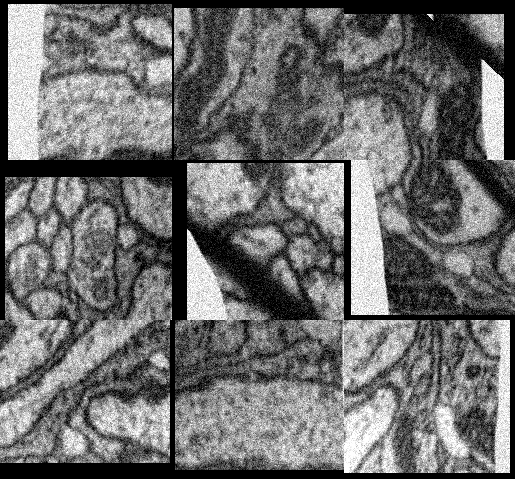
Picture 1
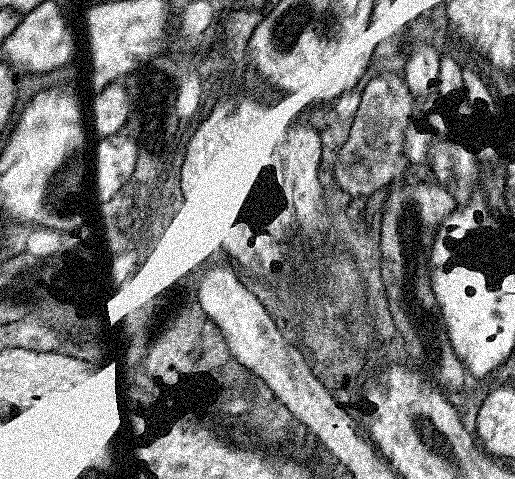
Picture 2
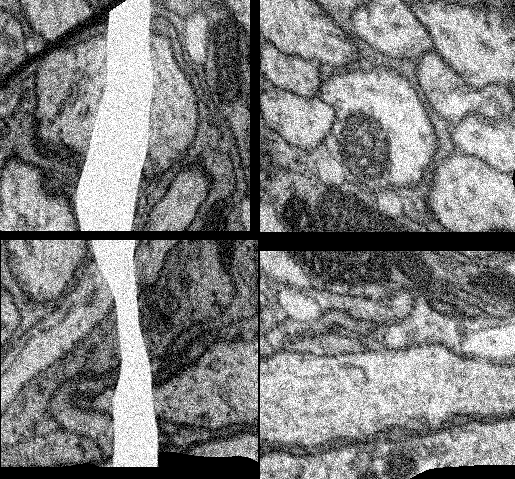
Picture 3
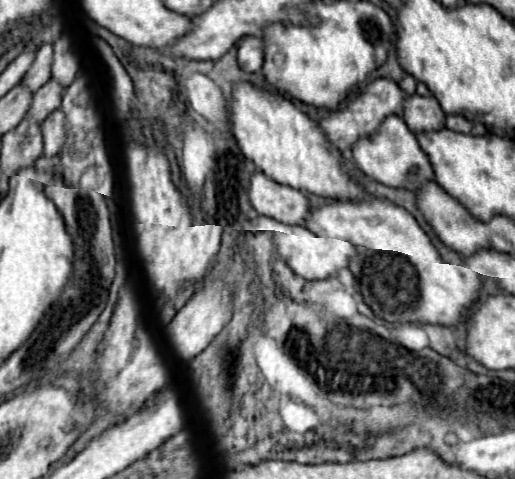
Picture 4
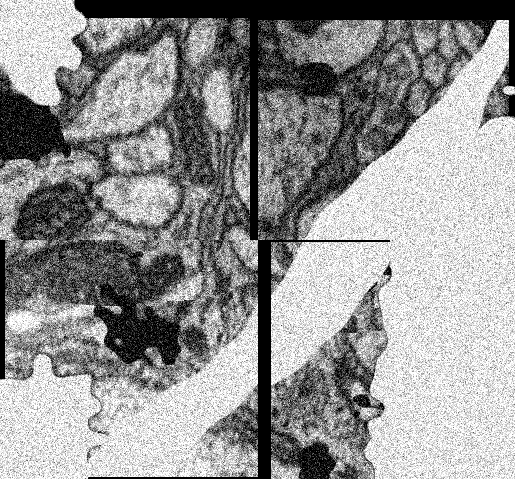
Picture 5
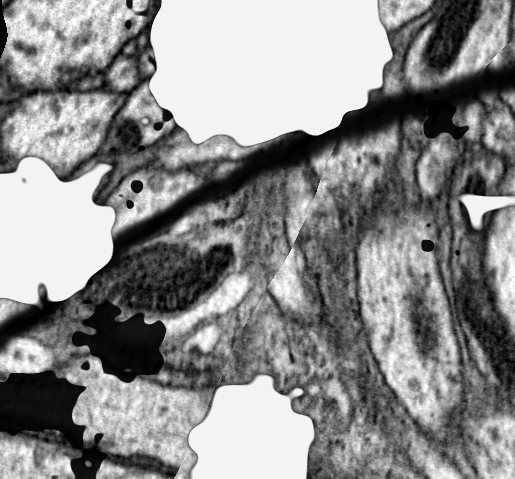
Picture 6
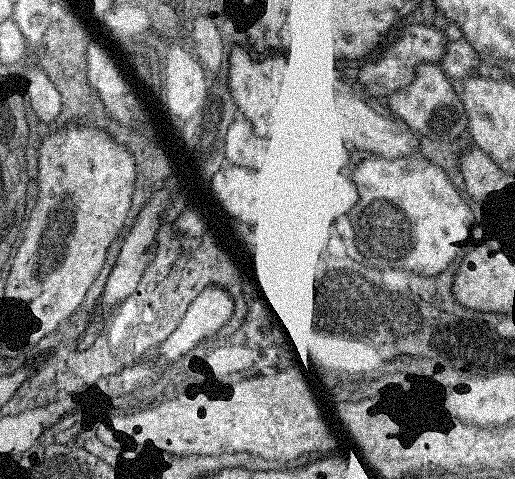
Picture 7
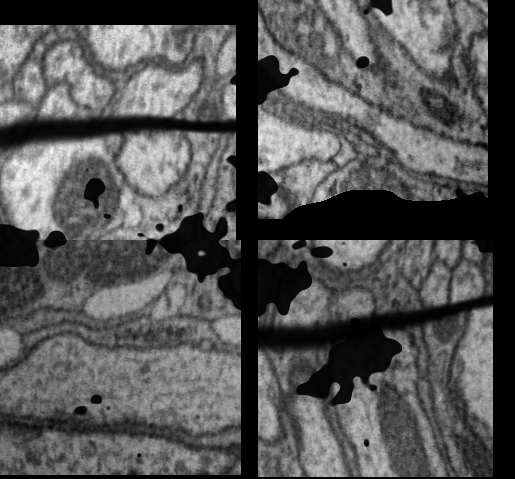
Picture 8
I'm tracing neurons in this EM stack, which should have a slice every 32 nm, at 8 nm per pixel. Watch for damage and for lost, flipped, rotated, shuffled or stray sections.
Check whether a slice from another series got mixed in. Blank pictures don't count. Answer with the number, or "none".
none

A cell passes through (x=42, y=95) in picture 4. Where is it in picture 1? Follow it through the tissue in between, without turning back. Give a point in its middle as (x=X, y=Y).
(x=49, y=225)

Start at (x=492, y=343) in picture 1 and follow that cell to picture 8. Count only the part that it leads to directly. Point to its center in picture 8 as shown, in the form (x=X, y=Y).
(x=150, y=165)

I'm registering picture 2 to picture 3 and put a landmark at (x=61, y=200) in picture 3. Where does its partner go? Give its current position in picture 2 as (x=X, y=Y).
(x=301, y=285)

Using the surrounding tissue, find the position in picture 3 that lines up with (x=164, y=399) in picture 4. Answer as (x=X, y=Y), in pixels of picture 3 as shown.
(x=72, y=302)

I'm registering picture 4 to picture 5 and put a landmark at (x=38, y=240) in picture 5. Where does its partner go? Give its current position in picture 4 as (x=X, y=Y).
(x=412, y=333)

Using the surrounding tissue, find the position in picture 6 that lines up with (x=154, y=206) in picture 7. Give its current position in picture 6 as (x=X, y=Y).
(x=334, y=282)

